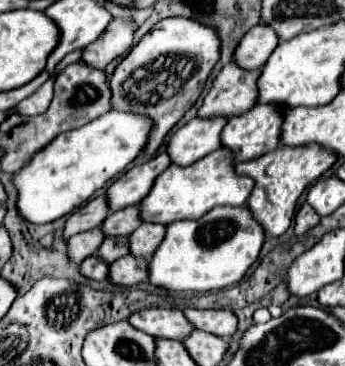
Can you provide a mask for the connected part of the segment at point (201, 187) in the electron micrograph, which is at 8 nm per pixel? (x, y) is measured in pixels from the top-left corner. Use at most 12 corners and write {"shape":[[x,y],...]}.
{"shape":[[221,147],[171,165],[139,203],[143,221],[199,219],[243,205],[255,181]]}

